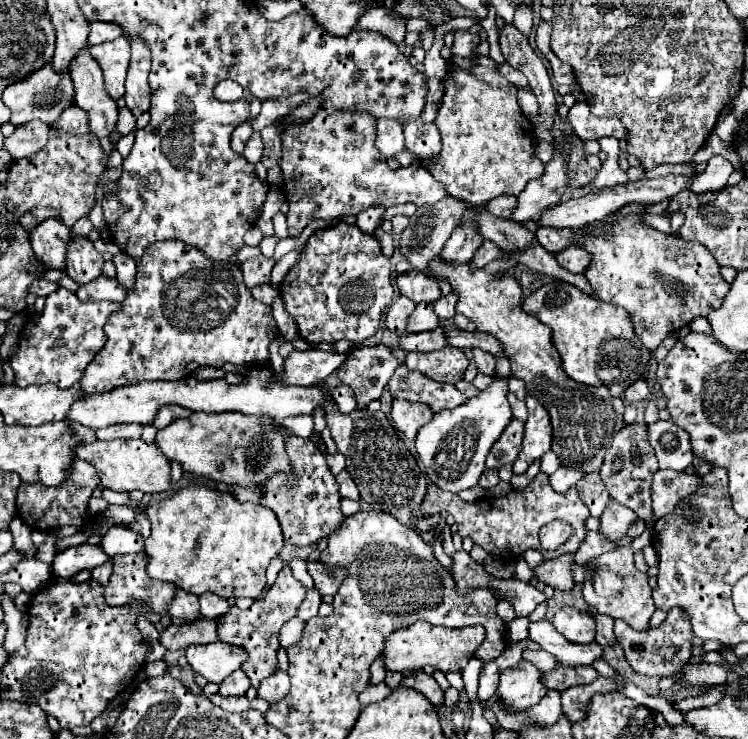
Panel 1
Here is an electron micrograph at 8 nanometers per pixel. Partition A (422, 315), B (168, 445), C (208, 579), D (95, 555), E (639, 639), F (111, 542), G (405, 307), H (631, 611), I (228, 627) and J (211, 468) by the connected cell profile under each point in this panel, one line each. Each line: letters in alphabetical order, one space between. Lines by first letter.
A
B J
C
D
E
F
G
H
I

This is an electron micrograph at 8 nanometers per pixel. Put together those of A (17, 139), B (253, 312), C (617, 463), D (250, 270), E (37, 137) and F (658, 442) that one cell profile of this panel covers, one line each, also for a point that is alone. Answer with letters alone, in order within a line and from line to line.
A E
B
C
D
F

